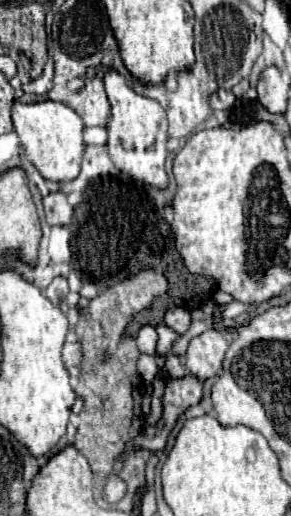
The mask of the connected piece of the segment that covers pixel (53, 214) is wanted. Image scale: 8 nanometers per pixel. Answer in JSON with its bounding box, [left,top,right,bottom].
[44,191,72,225]

